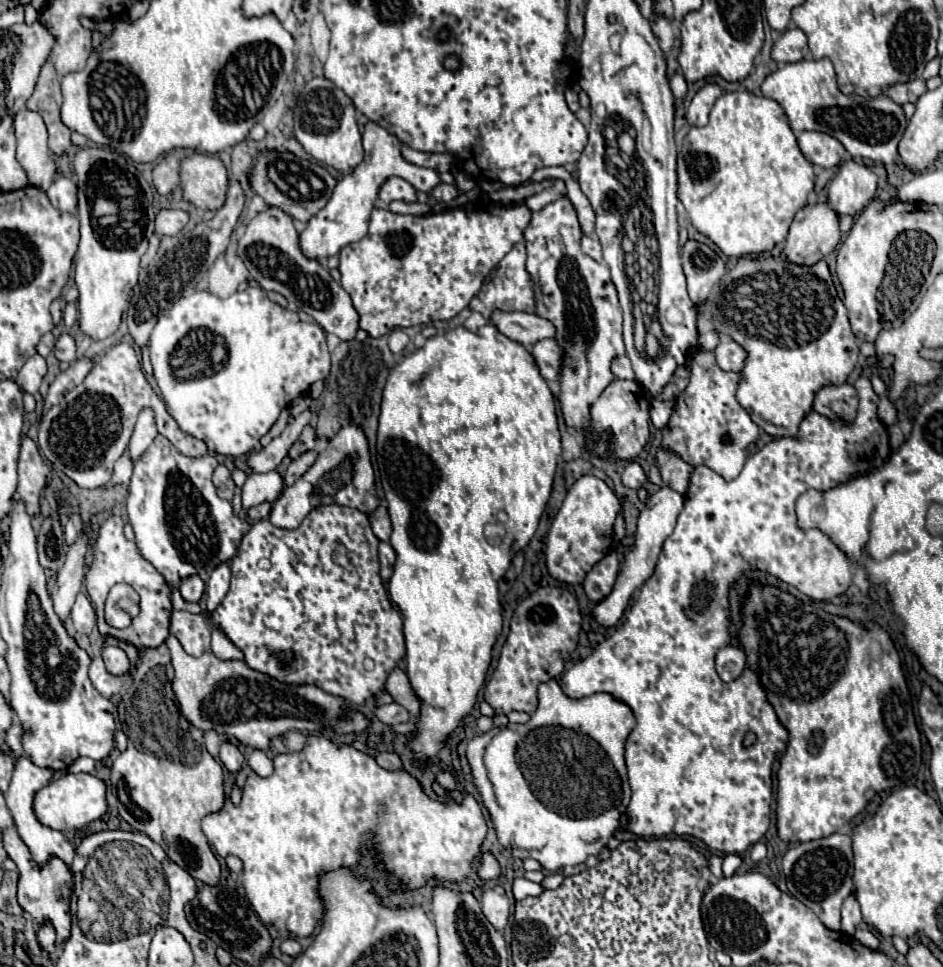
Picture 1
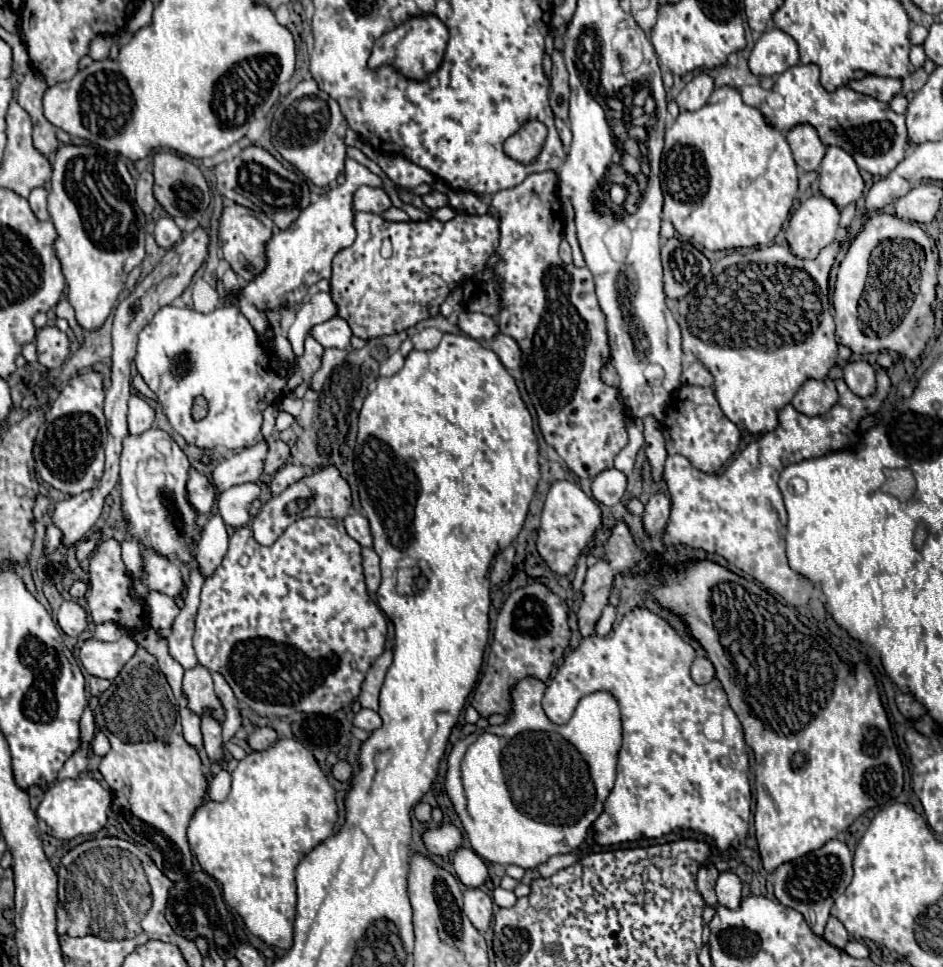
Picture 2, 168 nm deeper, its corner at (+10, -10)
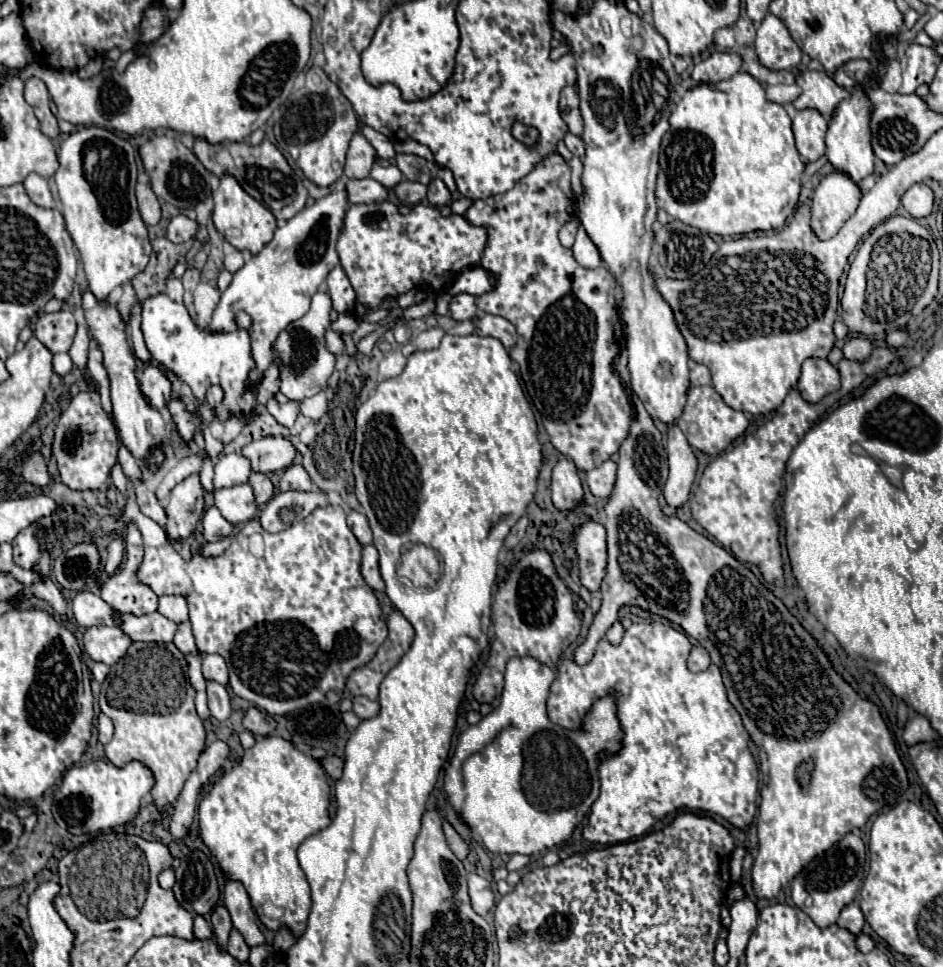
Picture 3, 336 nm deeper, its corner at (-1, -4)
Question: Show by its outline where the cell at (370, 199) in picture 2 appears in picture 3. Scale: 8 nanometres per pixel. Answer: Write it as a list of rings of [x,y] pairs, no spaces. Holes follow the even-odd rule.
[[[362,178],[362,180],[348,180],[348,202],[352,204],[368,204],[368,202],[384,202],[388,200],[388,188],[376,182],[374,178]]]

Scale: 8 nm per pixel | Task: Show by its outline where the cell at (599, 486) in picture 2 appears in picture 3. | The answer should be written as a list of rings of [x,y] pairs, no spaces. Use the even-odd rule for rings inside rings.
[[[606,460],[602,466],[586,472],[586,482],[594,496],[608,498],[612,494],[612,486],[616,484],[616,462]]]

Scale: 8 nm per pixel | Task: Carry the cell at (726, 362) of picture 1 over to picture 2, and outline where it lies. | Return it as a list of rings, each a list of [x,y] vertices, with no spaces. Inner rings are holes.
[[[693,362],[689,368],[683,370],[683,380],[693,384],[693,386],[711,386],[713,378],[709,376],[709,372],[705,372],[705,366],[701,362]]]

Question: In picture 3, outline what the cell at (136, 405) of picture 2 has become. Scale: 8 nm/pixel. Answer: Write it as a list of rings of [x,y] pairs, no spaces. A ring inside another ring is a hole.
[[[146,366],[138,378],[140,392],[154,410],[164,410],[170,400],[170,380],[158,366]]]

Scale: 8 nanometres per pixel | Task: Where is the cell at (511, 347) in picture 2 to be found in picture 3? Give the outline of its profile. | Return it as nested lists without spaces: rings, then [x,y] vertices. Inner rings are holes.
[[[484,314],[474,320],[474,326],[480,336],[492,336],[492,338],[500,340],[506,348],[512,348],[516,344],[516,328],[500,316]]]

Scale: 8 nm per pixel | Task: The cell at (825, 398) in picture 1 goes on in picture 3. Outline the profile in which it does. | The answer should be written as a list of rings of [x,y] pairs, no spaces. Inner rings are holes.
[[[808,358],[802,364],[798,390],[806,402],[820,402],[820,398],[836,392],[838,388],[840,388],[840,372],[828,360]]]

